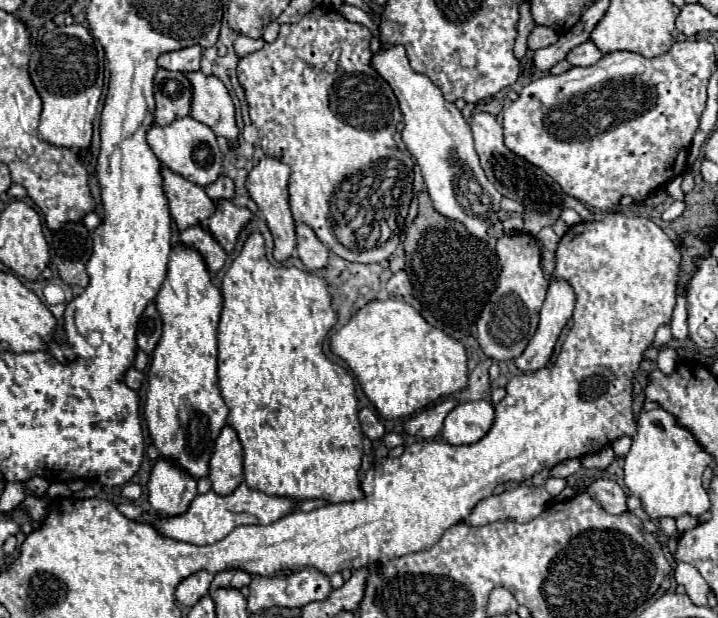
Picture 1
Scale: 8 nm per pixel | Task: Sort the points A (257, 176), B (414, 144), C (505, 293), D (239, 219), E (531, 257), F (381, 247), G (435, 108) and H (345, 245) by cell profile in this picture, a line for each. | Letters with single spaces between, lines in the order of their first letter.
A
B G
C E
D
F H

